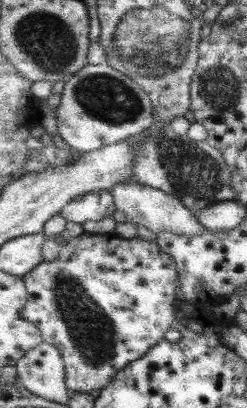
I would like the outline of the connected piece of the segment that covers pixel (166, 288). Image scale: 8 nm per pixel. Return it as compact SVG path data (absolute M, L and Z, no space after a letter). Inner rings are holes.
M84 232L78 238L70 238L68 246L64 238L56 240L63 246L60 258L54 262L41 262L23 277L29 292L29 304L25 307L24 316L26 320L36 322L38 328L42 328L45 340L62 353L67 368L67 383L74 392L102 390L124 366L142 358L162 340L174 336L177 288L180 285L177 261L160 248L157 241L140 236L122 240L108 238L106 234L92 236Z

